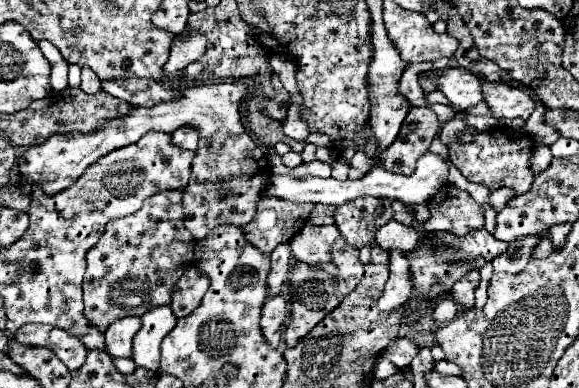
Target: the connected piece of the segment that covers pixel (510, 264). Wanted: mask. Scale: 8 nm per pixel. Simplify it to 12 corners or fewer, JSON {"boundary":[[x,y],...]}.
{"boundary":[[526,235],[510,243],[492,261],[498,271],[520,273],[532,259],[540,239]]}

